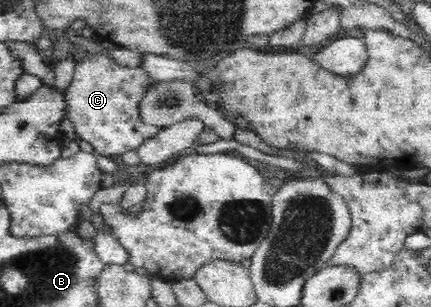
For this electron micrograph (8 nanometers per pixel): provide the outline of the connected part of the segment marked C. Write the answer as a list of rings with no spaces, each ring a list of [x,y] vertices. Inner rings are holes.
[[[107,53],[91,55],[81,63],[77,61],[72,82],[62,91],[66,117],[74,124],[77,136],[91,144],[97,155],[122,155],[138,150],[145,140],[155,137],[161,130],[146,125],[139,116],[139,100],[153,82],[141,66],[121,67],[107,57]]]

